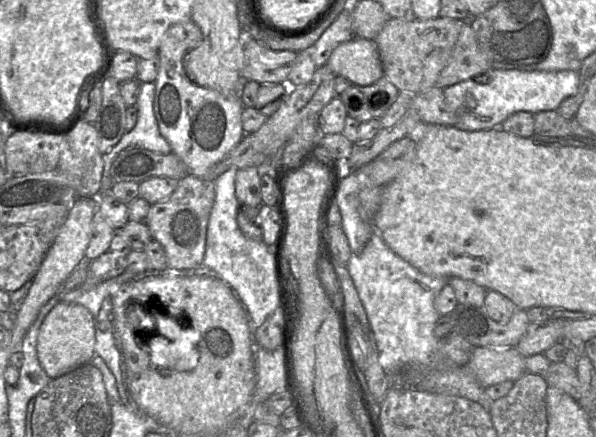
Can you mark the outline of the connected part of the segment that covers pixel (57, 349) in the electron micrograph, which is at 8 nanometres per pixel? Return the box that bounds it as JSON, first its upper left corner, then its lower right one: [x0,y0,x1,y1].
[37,302,95,378]

